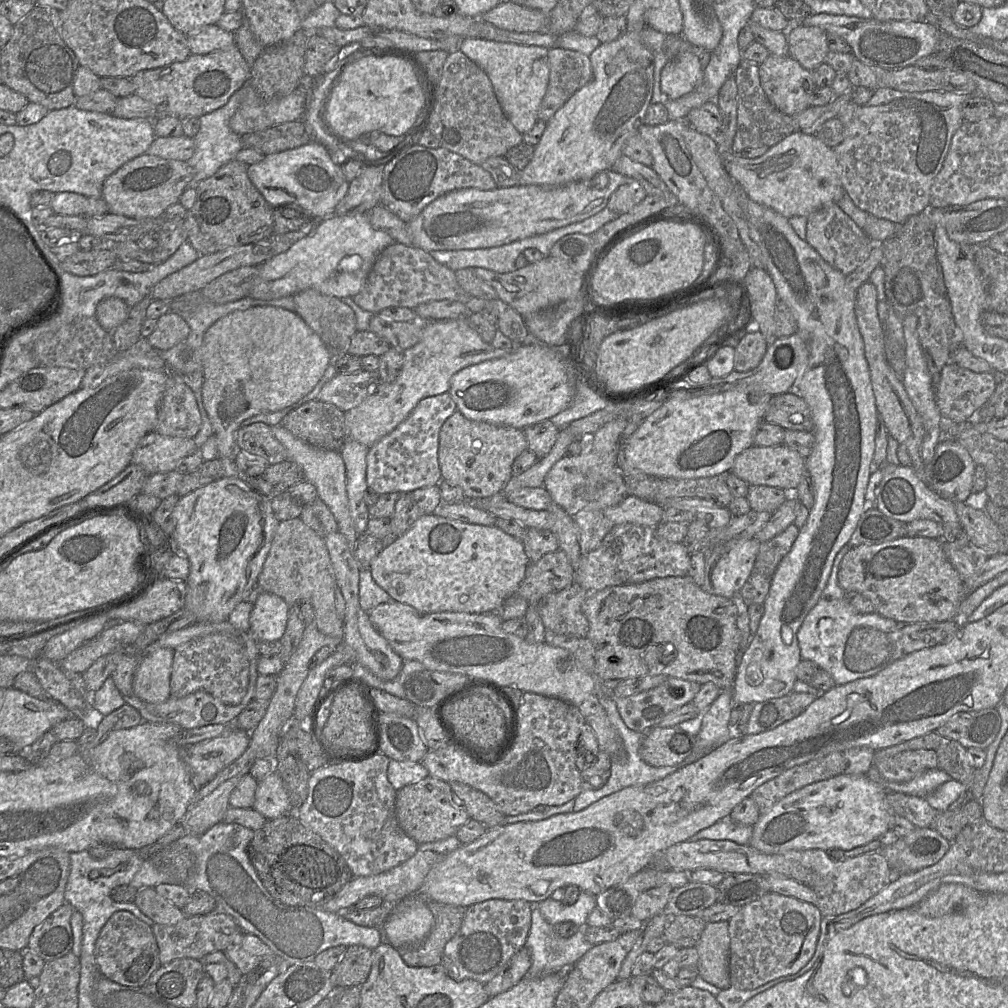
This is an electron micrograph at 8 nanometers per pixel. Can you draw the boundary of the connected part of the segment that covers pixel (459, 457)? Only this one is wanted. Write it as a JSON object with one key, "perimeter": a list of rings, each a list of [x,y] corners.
{"perimeter":[[[456,410],[439,432],[438,462],[442,479],[459,486],[466,499],[485,499],[503,490],[511,479],[514,460],[528,449],[523,430],[472,421]]]}

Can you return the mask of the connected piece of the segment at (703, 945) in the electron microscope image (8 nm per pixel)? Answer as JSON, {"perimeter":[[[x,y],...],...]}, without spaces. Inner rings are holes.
{"perimeter":[[[728,922],[706,924],[695,947],[699,955],[698,968],[702,979],[720,990],[730,988]]]}

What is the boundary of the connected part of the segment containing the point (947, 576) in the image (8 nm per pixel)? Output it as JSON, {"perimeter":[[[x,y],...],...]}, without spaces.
{"perimeter":[[[905,536],[881,544],[863,544],[851,548],[841,561],[838,582],[845,592],[862,594],[873,603],[875,612],[900,624],[951,620],[957,616],[966,596],[964,583],[943,552],[942,540],[922,536]]]}

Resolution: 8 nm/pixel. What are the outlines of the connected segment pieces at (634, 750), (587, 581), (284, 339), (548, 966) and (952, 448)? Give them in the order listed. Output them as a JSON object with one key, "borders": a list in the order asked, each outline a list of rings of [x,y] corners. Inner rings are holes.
{"borders":[[[[597,679],[597,688],[596,688],[596,695],[597,698],[600,702],[600,704],[603,706],[607,717],[609,721],[611,722],[612,726],[615,728],[615,730],[618,732],[620,735],[623,746],[624,746],[624,751],[625,755],[623,758],[612,758],[611,761],[611,774],[610,777],[607,781],[607,783],[596,790],[583,790],[576,798],[575,798],[575,803],[573,807],[572,812],[580,812],[593,804],[594,802],[611,795],[615,792],[618,792],[626,787],[630,786],[643,786],[646,784],[649,784],[651,782],[655,782],[658,780],[661,780],[665,778],[667,775],[674,773],[677,771],[677,766],[665,766],[665,767],[654,767],[649,764],[647,764],[640,756],[639,749],[641,742],[643,738],[645,737],[646,733],[639,733],[635,732],[631,729],[629,729],[624,721],[622,720],[616,703],[614,701],[613,696],[608,696],[603,693],[600,685],[601,681]]],[[[625,523],[614,526],[600,546],[581,556],[574,580],[589,593],[604,588],[634,584],[669,576],[683,577],[690,568],[690,554],[682,543],[659,537],[655,527]]],[[[255,305],[246,310],[233,311],[215,321],[204,334],[202,344],[199,347],[199,360],[203,371],[202,403],[211,421],[217,447],[220,449],[220,453],[223,457],[235,461],[236,455],[242,450],[237,444],[237,432],[242,426],[247,425],[245,421],[258,414],[281,410],[303,398],[323,377],[328,365],[333,361],[333,353],[322,339],[296,313],[284,310],[284,308],[281,307]]],[[[532,905],[531,927],[525,944],[531,965],[527,976],[539,977],[547,973],[568,971],[593,946],[585,937],[585,926],[572,936],[561,938]]],[[[941,439],[931,461],[923,467],[923,481],[940,497],[965,502],[972,492],[976,464],[954,439]]]]}

